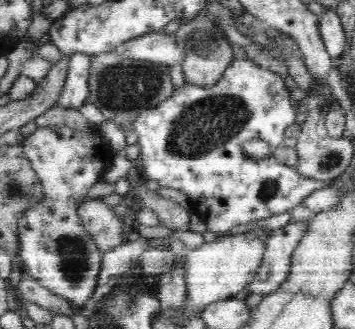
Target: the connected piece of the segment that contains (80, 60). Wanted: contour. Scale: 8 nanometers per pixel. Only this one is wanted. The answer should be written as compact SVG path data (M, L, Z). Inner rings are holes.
M75 53L71 55L67 80L54 106L61 110L80 111L83 108L83 104L88 102L90 96L90 68L95 58L96 56L91 54Z

